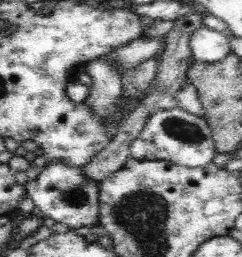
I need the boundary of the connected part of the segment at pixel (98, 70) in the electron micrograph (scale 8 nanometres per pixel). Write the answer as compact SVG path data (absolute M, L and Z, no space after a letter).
M93 59L85 64L86 73L92 78L90 95L83 101L94 109L102 121L109 123L115 111L117 98L122 96L123 85L119 68L107 60Z

